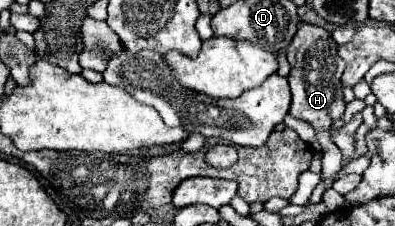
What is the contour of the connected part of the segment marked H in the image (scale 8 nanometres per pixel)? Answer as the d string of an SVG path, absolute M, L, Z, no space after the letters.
M302 21L298 23L298 31L288 47L286 59L292 67L292 71L288 75L288 83L290 83L290 91L292 91L290 115L294 115L302 121L308 121L316 129L316 137L324 151L322 179L332 179L342 169L342 155L340 155L338 147L330 141L330 135L326 131L328 131L330 123L334 119L342 117L342 113L346 109L346 105L342 101L342 83L340 83L346 63L338 55L338 45L326 29L312 25L312 23L302 23Z

